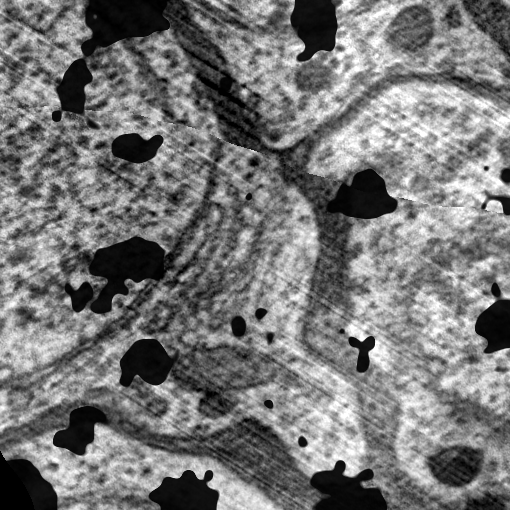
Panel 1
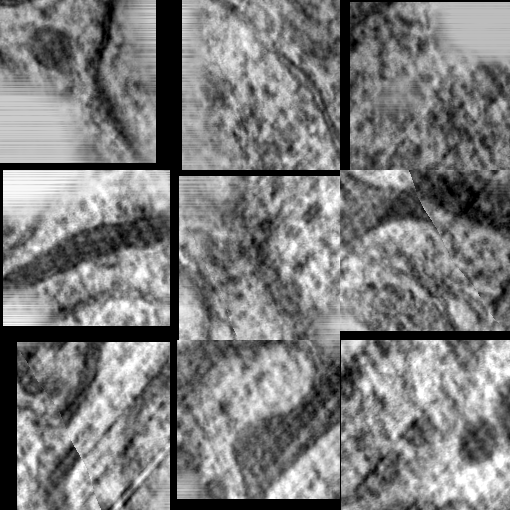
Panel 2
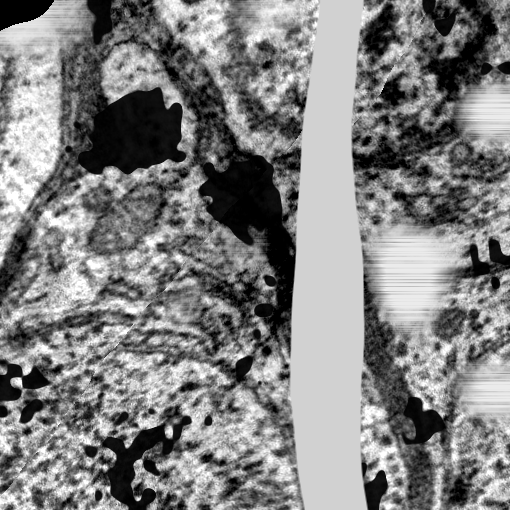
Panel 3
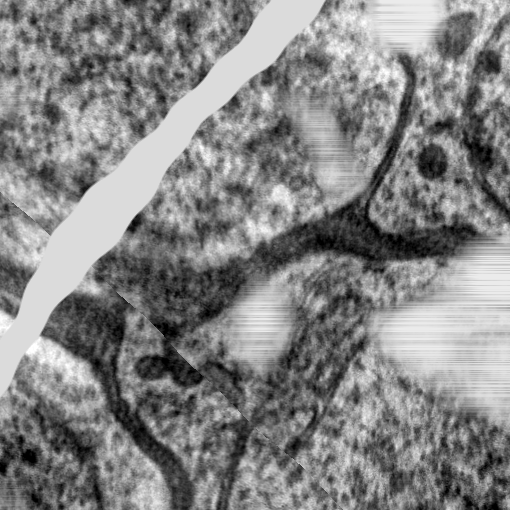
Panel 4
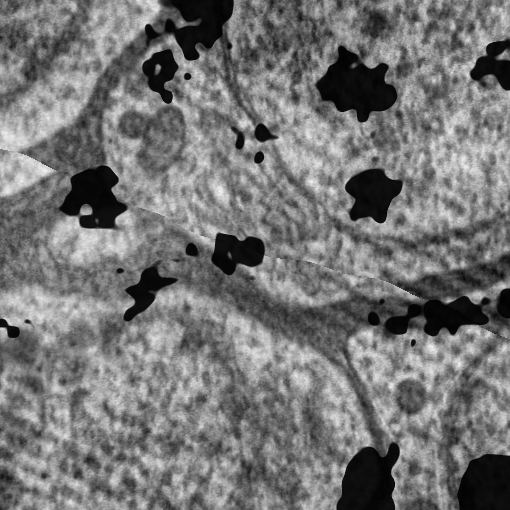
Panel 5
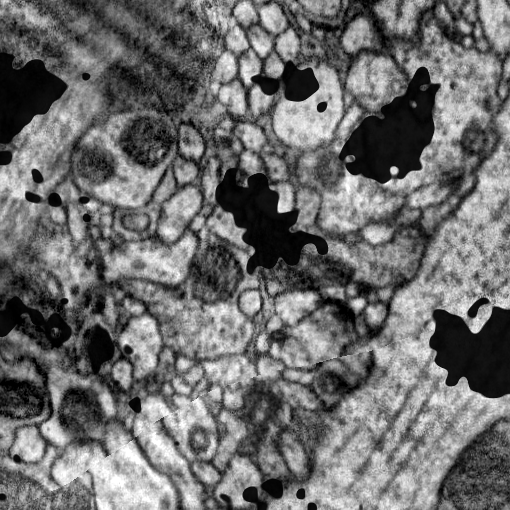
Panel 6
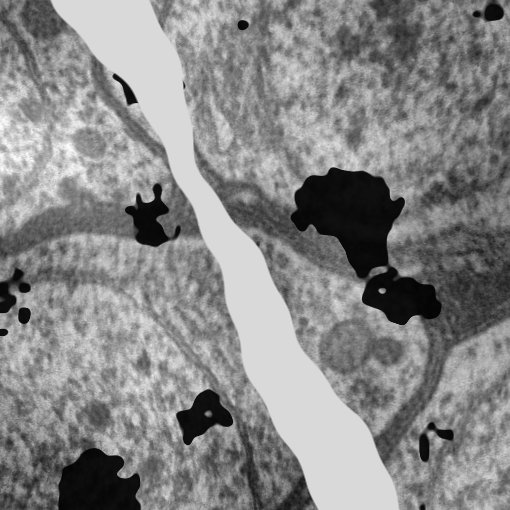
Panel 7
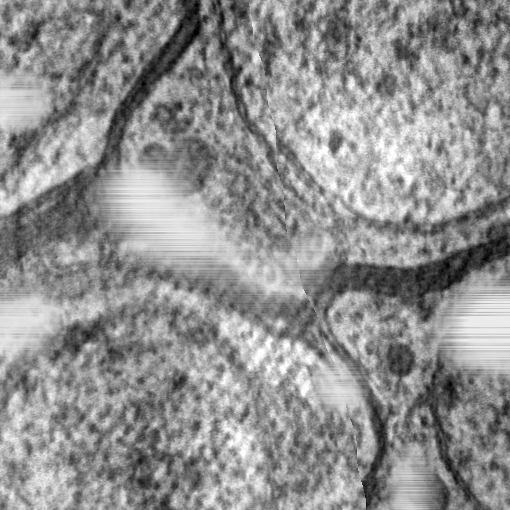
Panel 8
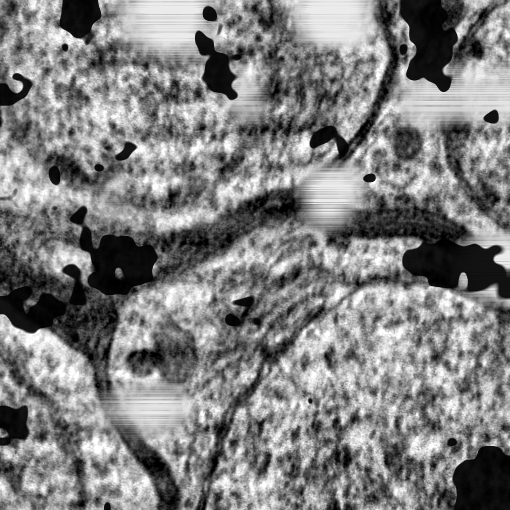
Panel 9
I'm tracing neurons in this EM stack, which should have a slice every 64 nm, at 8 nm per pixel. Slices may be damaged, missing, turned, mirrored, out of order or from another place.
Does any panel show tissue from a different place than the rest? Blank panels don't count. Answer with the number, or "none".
6

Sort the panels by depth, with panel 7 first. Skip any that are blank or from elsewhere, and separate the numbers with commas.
7, 8, 9, 4, 5, 2, 3, 1

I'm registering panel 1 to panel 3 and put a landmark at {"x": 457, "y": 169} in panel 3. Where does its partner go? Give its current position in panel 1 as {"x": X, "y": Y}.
{"x": 418, "y": 187}

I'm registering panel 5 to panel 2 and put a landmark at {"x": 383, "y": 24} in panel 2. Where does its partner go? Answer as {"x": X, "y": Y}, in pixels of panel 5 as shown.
{"x": 479, "y": 207}

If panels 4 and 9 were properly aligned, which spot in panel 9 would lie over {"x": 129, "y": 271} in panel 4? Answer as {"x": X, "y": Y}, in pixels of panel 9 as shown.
{"x": 95, "y": 225}

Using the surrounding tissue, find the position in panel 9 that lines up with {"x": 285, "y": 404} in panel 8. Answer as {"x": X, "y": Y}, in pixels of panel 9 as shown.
{"x": 289, "y": 123}

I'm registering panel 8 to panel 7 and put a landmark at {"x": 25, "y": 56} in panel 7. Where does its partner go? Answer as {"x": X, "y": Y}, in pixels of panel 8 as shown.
{"x": 447, "y": 455}

